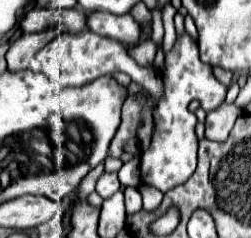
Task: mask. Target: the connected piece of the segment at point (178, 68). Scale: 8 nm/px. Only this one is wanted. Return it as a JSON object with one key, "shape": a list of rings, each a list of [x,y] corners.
{"shape":[[[177,35],[173,49],[165,55],[165,73],[163,73],[163,95],[155,99],[149,91],[145,91],[139,83],[131,81],[125,87],[125,97],[137,95],[145,97],[145,105],[141,109],[141,125],[137,127],[137,141],[141,147],[141,181],[157,187],[159,191],[169,191],[181,183],[185,183],[197,169],[197,135],[195,125],[197,117],[187,109],[193,99],[199,99],[206,112],[212,111],[225,101],[227,87],[219,85],[211,67],[207,67],[199,59],[197,43],[187,35]]]}

